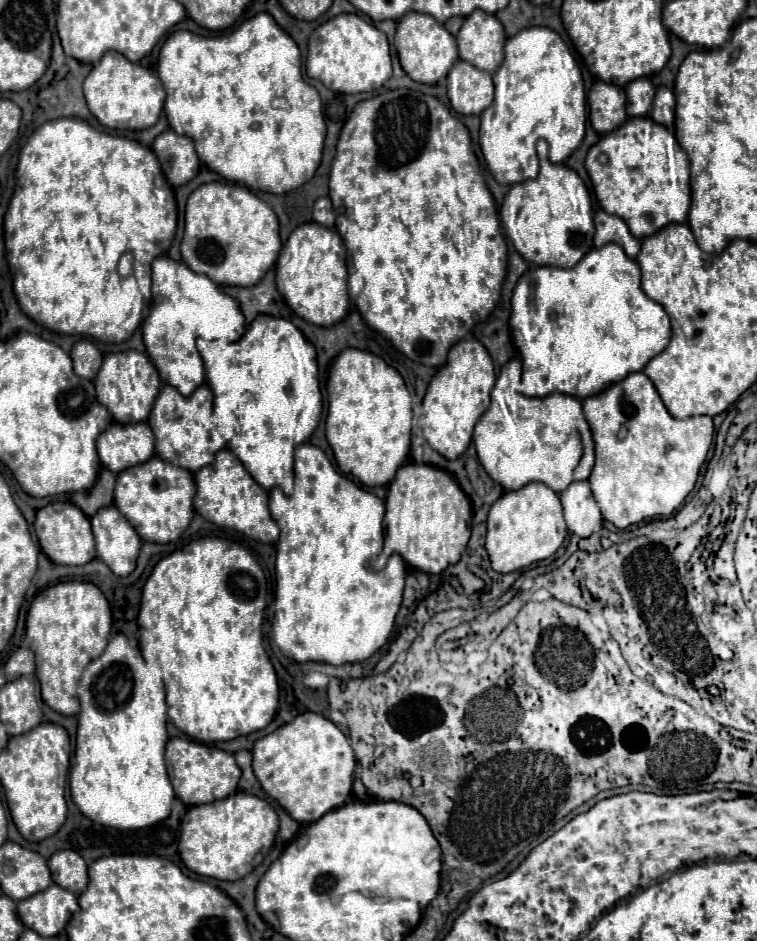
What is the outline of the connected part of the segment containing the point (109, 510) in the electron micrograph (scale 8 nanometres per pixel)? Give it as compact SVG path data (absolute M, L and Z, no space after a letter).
M105 506L91 516L91 526L97 558L101 558L117 576L131 574L141 548L141 538L127 518L115 506Z

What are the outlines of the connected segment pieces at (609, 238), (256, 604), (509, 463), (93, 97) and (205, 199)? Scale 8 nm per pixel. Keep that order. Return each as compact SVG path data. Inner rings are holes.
M599 210L595 214L595 230L597 230L595 248L601 248L603 244L613 242L613 244L619 244L627 252L627 256L631 256L631 258L637 256L637 252L641 248L641 240L629 232L623 218L609 214L605 210Z
M205 536L161 558L141 592L139 650L153 676L163 682L171 722L199 742L223 742L265 728L277 712L279 684L263 648L263 614L267 604L265 574L241 544Z
M519 358L509 360L491 390L491 406L473 430L473 442L485 472L505 490L519 490L529 482L543 482L557 494L575 480L587 480L593 464L593 438L583 416L581 400L569 394L529 398L513 392L509 378L522 370Z
M115 50L105 52L93 66L83 82L83 92L93 116L111 130L143 130L153 126L165 102L165 88L159 76L153 70L127 60Z
M201 184L187 200L185 234L181 242L183 262L220 286L257 284L275 264L281 248L279 222L271 206L241 184Z

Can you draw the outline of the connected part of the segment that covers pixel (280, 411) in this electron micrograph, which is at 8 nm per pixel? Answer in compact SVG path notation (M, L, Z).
M259 314L249 326L247 332L235 342L223 344L219 348L217 340L197 340L197 350L205 362L207 384L213 392L213 416L221 436L227 442L227 448L239 456L247 472L255 478L259 486L265 490L281 488L287 496L293 492L293 452L295 446L305 442L319 424L323 398L319 390L317 378L317 352L315 346L301 334L297 326L293 326L285 318L275 318L267 314Z

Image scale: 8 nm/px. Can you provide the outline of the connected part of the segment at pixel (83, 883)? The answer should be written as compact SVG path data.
M59 850L49 858L51 878L55 884L81 894L87 888L87 864L75 850Z

